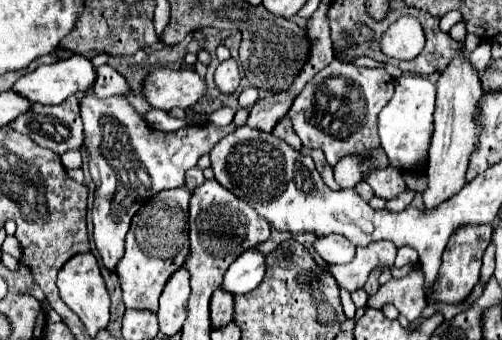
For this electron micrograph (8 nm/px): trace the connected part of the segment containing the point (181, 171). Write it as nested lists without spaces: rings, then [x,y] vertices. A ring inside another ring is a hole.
[[[87,92],[81,100],[81,118],[85,126],[85,150],[89,158],[89,172],[95,182],[93,204],[93,238],[101,254],[103,264],[115,270],[125,248],[125,234],[129,230],[135,212],[149,202],[155,194],[185,184],[185,172],[197,164],[203,154],[229,132],[235,132],[235,122],[227,126],[215,126],[213,122],[195,124],[177,132],[163,132],[149,126],[125,98],[99,100]],[[107,122],[107,136],[105,136]]]

